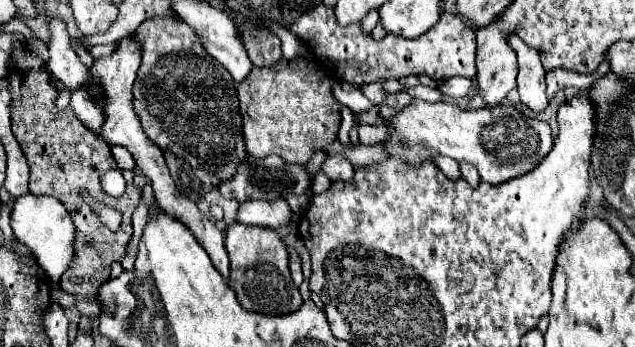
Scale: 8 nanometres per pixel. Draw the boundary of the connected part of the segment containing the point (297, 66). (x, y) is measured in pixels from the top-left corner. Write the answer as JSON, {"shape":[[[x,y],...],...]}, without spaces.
{"shape":[[[278,60],[270,68],[252,68],[236,88],[248,154],[254,158],[278,154],[290,164],[306,166],[316,150],[334,142],[340,126],[340,108],[332,96],[332,82],[322,64],[308,60]]]}

